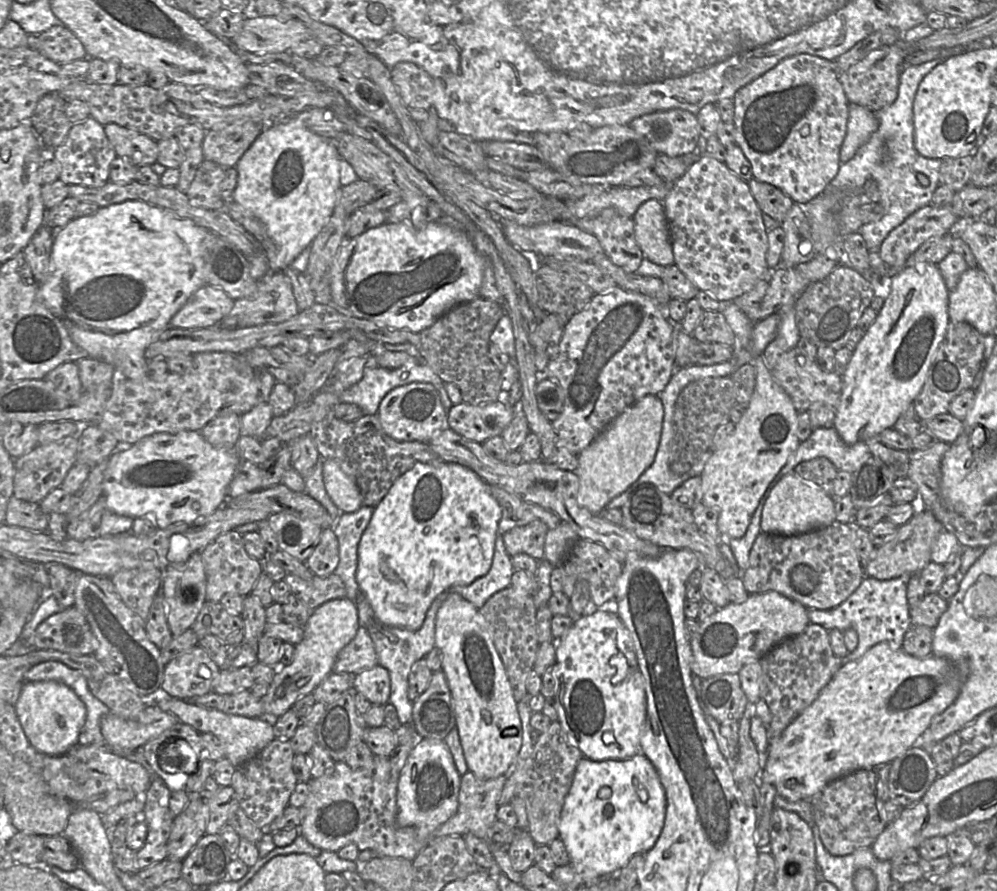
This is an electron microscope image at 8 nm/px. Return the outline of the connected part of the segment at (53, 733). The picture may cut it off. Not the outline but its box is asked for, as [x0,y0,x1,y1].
[15,681,87,756]

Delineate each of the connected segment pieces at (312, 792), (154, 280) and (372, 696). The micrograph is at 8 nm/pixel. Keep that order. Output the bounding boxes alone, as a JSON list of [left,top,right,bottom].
[[300,756,429,861],[39,200,207,380],[352,664,391,706]]

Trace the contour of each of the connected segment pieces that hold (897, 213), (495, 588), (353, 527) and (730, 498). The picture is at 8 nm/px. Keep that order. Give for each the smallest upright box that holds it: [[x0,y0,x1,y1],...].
[[828,59,945,253],[448,535,513,609],[332,506,375,601],[700,356,798,543]]

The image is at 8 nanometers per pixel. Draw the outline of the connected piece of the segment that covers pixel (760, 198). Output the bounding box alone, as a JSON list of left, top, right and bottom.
[747,178,794,222]

